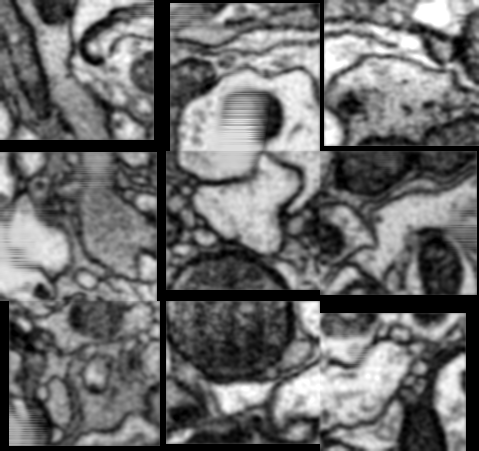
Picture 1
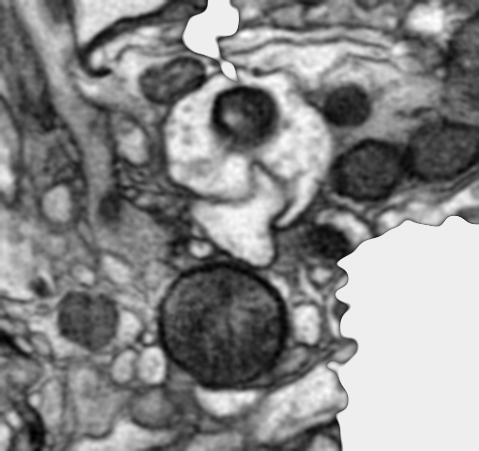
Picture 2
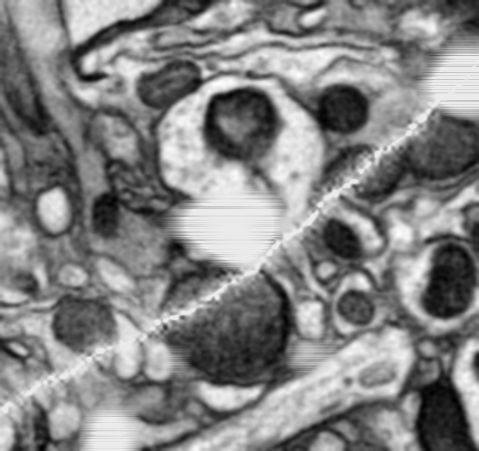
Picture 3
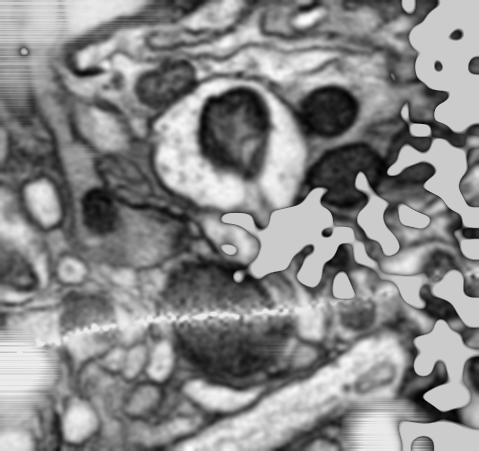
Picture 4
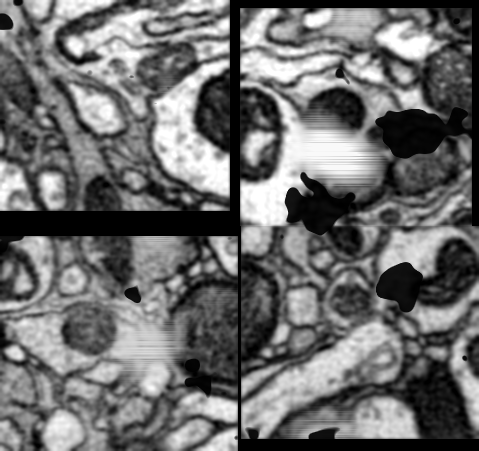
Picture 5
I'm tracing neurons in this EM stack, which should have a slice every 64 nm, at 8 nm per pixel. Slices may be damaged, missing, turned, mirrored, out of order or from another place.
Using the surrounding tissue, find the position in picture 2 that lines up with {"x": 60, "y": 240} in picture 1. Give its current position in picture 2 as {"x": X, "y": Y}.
{"x": 63, "y": 239}

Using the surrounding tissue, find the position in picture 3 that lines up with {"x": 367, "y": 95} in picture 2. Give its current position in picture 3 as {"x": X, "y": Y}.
{"x": 362, "y": 99}

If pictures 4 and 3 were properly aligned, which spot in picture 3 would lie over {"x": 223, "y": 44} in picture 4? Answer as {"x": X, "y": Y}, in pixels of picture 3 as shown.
{"x": 230, "y": 44}

